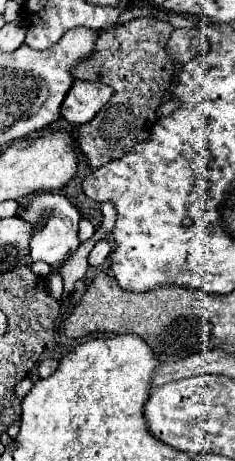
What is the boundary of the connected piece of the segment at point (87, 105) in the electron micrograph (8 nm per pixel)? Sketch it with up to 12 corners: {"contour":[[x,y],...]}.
{"contour":[[75,80],[61,114],[79,126],[95,118],[113,88]]}

